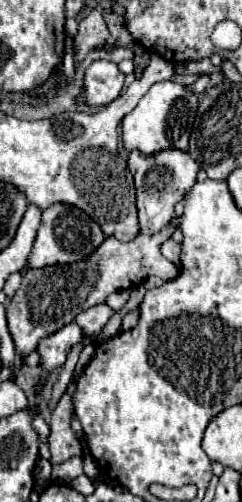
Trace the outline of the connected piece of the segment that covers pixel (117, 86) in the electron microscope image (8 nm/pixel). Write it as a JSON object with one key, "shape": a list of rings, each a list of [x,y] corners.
{"shape":[[[97,60],[87,68],[85,92],[81,100],[91,106],[111,104],[115,98],[119,98],[123,80],[125,80],[125,74],[117,68],[115,62]]]}

